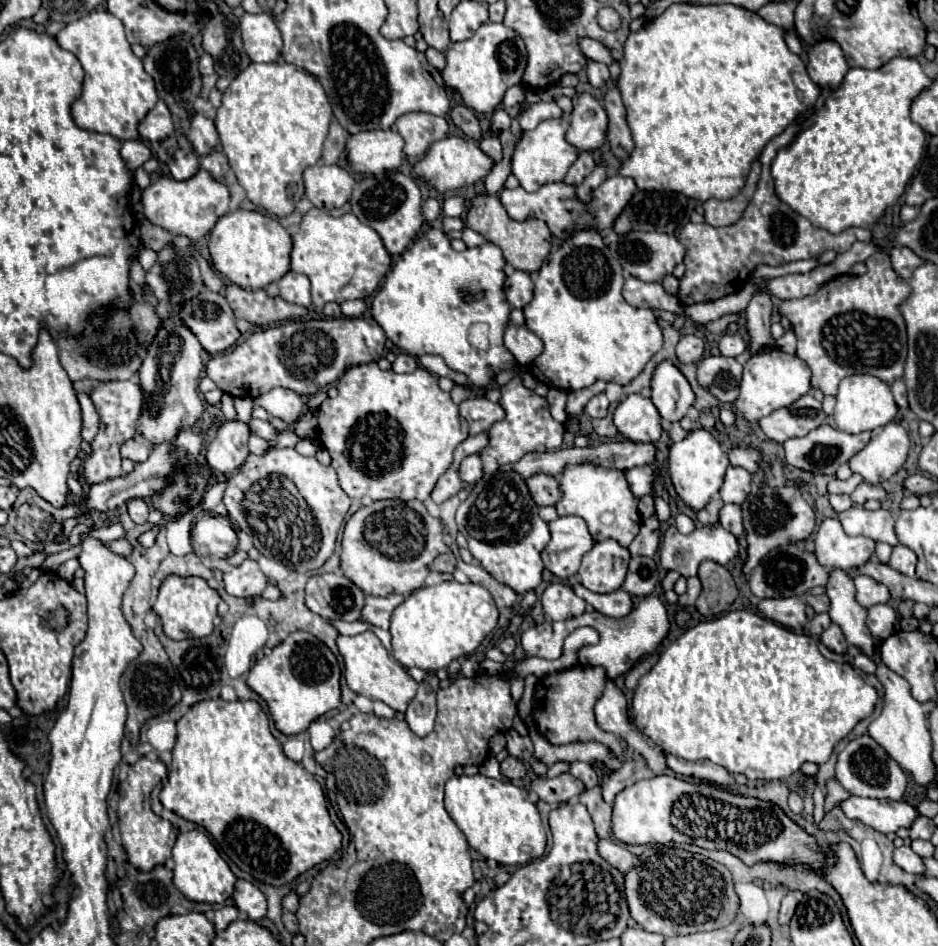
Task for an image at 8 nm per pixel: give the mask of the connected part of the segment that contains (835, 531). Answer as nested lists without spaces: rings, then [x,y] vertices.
[[[826,518],[816,532],[816,556],[826,568],[840,568],[848,572],[858,564],[866,564],[874,554],[874,540],[866,536],[850,538],[844,534],[836,518]]]

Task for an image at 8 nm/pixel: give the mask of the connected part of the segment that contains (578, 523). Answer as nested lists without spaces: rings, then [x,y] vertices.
[[[562,516],[548,526],[552,540],[542,554],[544,564],[554,576],[568,580],[580,570],[582,556],[594,546],[594,540],[580,516]]]

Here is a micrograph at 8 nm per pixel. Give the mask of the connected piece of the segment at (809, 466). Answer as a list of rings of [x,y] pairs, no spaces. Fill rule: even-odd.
[[[828,424],[818,426],[814,432],[802,436],[802,438],[790,438],[786,440],[784,452],[786,452],[786,460],[788,464],[800,468],[800,470],[810,470],[814,474],[826,474],[826,476],[834,476],[834,472],[848,462],[856,452],[860,452],[872,438],[872,432],[862,432],[862,434],[846,434],[838,428],[832,428]]]

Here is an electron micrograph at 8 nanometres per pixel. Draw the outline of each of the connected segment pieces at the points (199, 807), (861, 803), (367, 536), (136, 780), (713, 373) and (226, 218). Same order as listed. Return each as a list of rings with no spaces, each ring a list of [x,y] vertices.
[[[204,700],[202,704],[194,704],[194,708],[190,708],[190,712],[186,716],[182,716],[178,720],[178,738],[176,738],[176,746],[172,750],[172,764],[169,766],[168,782],[163,786],[162,792],[160,792],[160,802],[166,810],[178,814],[180,818],[184,820],[190,820],[194,824],[200,824],[204,826],[212,838],[218,842],[218,846],[222,848],[222,852],[246,874],[250,874],[252,878],[256,878],[258,882],[262,884],[268,884],[268,886],[284,886],[284,884],[290,884],[294,882],[300,874],[304,874],[306,870],[314,868],[316,864],[322,864],[326,860],[330,860],[342,846],[342,834],[338,832],[338,828],[334,826],[330,814],[328,814],[328,806],[326,806],[326,796],[322,792],[322,786],[320,782],[304,770],[302,764],[286,758],[286,754],[282,752],[282,746],[280,742],[270,734],[270,728],[268,728],[268,716],[264,714],[264,710],[260,708],[258,702],[242,702],[242,700],[236,700],[236,702],[224,702],[224,700]]]
[[[850,796],[848,800],[838,802],[838,806],[850,820],[860,820],[882,834],[896,832],[898,828],[910,828],[918,816],[916,808],[906,802],[870,800],[860,796]]]
[[[378,500],[370,506],[362,506],[346,522],[340,568],[366,594],[408,596],[412,590],[424,586],[424,580],[430,574],[428,564],[438,554],[448,552],[442,538],[442,522],[432,518],[420,500]]]
[[[142,756],[136,764],[130,766],[128,778],[120,784],[118,822],[122,846],[128,854],[128,862],[140,872],[148,872],[156,864],[164,864],[172,856],[172,846],[176,842],[176,830],[172,828],[172,824],[150,810],[150,792],[162,778],[166,778],[166,766],[160,760],[150,760]]]
[[[704,356],[696,366],[698,384],[720,402],[734,402],[740,392],[742,364],[728,356]]]
[[[234,210],[224,214],[210,232],[212,266],[232,284],[244,290],[260,290],[280,280],[290,270],[290,234],[272,218],[250,210]]]

